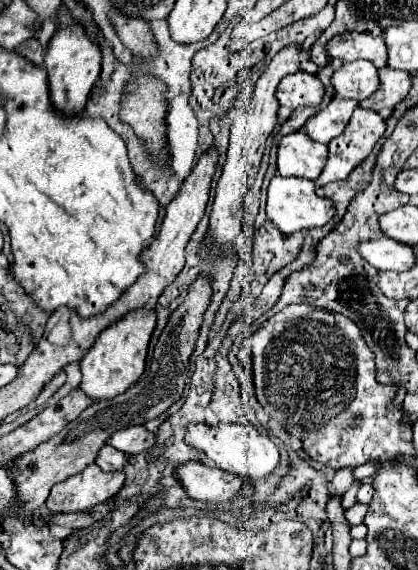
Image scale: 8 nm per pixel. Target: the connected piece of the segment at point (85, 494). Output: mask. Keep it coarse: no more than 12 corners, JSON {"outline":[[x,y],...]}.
{"outline":[[98,465],[54,485],[52,513],[86,511],[112,499],[122,471]]}

